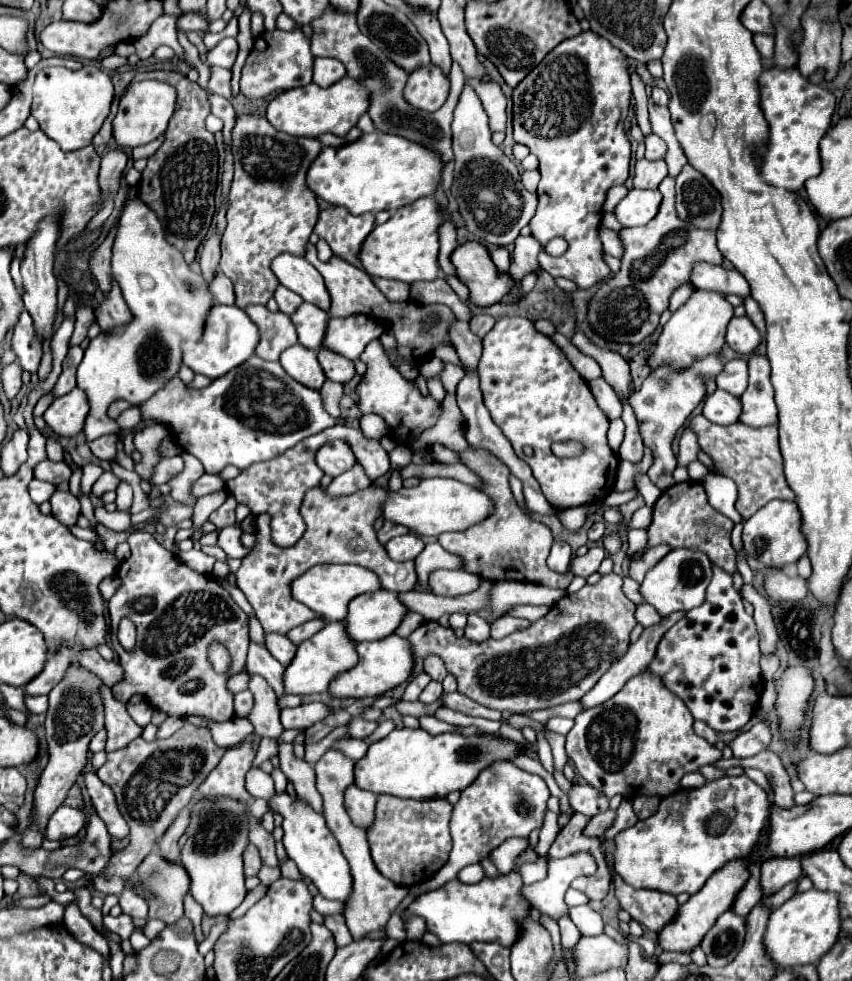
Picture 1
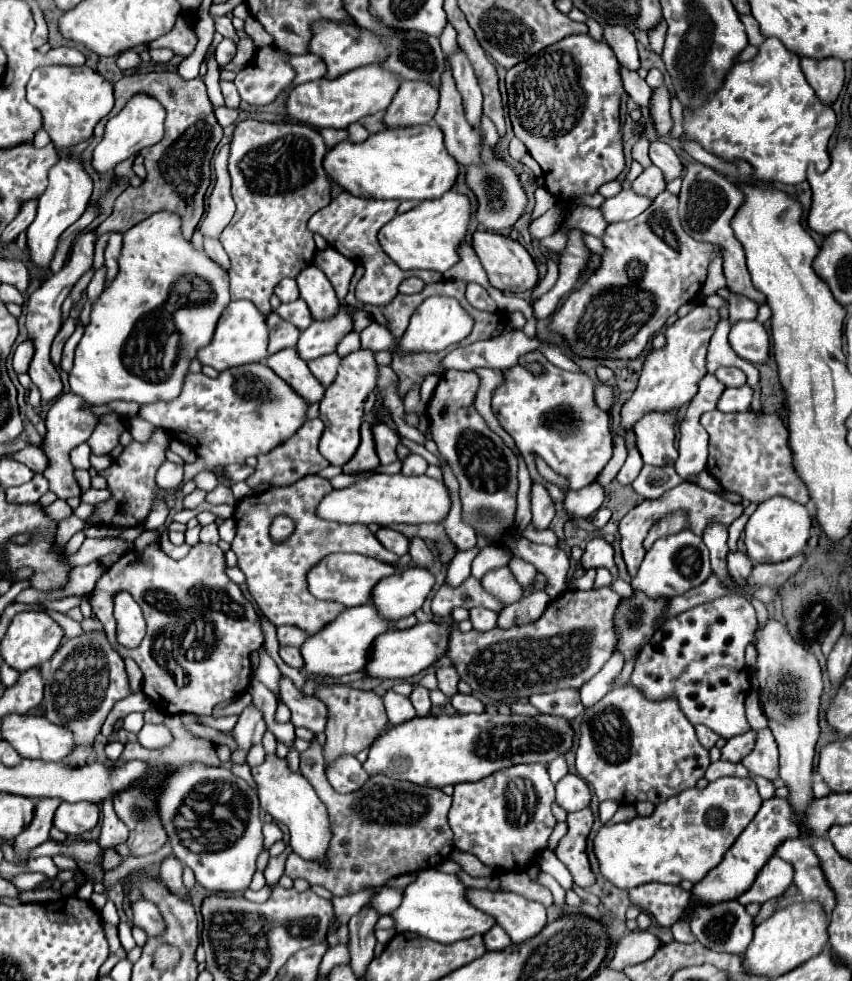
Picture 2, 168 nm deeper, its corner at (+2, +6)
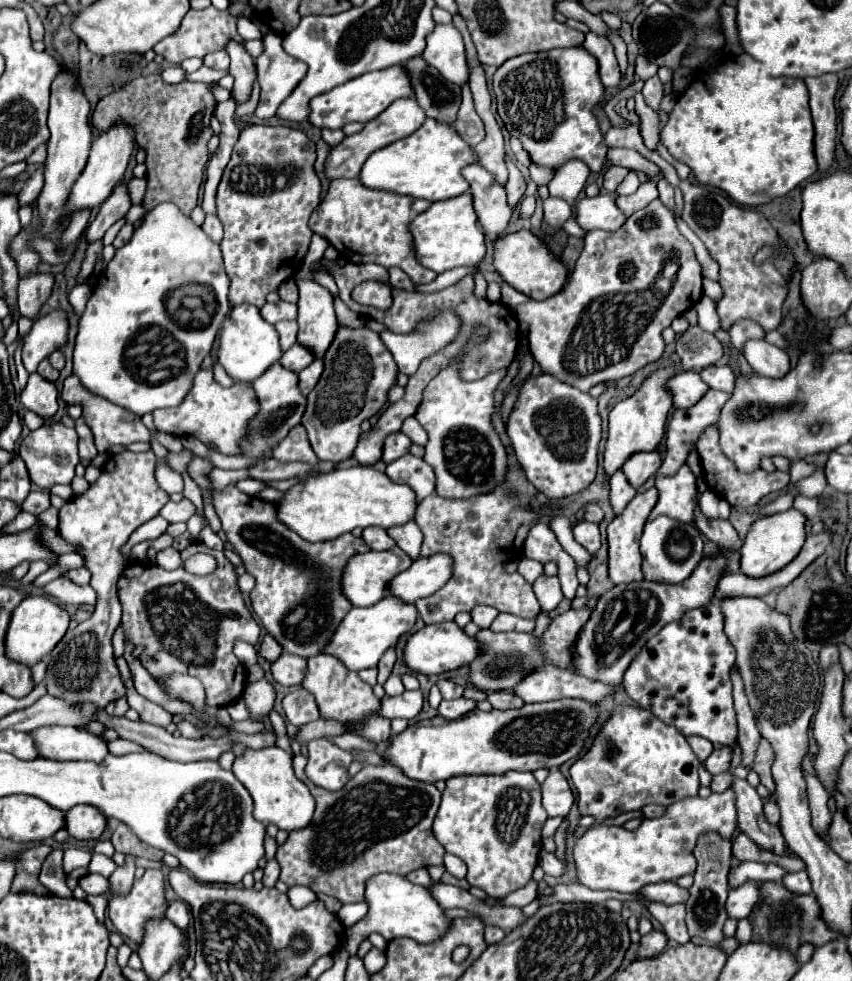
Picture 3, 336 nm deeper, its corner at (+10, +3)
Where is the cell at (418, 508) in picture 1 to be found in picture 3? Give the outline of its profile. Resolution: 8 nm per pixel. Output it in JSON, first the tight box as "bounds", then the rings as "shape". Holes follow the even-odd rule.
{"bounds":[277,466,415,542],"shape":[[[373,466],[337,468],[319,476],[307,476],[291,486],[277,502],[277,518],[309,542],[333,540],[345,532],[367,526],[397,526],[415,516],[415,492],[407,484],[397,484]]]}

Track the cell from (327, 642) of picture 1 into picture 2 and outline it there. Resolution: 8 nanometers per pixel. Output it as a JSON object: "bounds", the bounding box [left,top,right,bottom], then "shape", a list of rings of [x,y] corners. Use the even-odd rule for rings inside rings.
{"bounds":[301,605,387,677],"shape":[[[359,605],[341,611],[331,623],[327,623],[321,631],[307,637],[301,647],[303,671],[309,675],[323,677],[341,677],[345,673],[361,671],[369,659],[369,649],[377,635],[387,631],[387,621],[383,621],[371,605]]]}

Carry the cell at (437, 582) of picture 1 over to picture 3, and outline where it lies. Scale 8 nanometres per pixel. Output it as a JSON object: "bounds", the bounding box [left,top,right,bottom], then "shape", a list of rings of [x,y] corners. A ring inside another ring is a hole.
{"bounds":[387,520,423,560],"shape":[[[409,520],[407,524],[399,524],[399,526],[395,526],[395,528],[387,528],[387,534],[395,540],[395,544],[397,544],[407,556],[411,556],[413,560],[419,558],[419,550],[421,550],[423,536],[421,536],[421,530],[419,530],[419,526],[415,524],[415,520]]]}

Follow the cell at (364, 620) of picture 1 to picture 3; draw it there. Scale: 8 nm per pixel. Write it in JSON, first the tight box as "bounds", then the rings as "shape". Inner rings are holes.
{"bounds":[389,554,453,604],"shape":[[[435,554],[419,558],[411,568],[397,574],[389,584],[389,594],[401,598],[407,604],[415,604],[419,598],[427,598],[437,592],[453,572],[453,560],[447,554]]]}

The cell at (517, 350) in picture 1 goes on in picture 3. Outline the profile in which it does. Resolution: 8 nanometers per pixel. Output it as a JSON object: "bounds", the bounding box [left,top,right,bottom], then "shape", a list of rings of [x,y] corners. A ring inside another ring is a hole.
{"bounds":[507,374,601,498],"shape":[[[539,374],[535,378],[527,378],[519,388],[519,400],[507,420],[507,434],[515,448],[517,460],[525,470],[529,482],[543,492],[547,498],[565,498],[585,490],[597,474],[597,448],[601,440],[601,418],[597,412],[597,400],[589,394],[571,388],[555,380],[553,376]]]}

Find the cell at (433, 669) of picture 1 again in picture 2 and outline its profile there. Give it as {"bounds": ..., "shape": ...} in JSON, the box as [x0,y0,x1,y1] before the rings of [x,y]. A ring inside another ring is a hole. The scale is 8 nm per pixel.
{"bounds":[435,667,459,697],"shape":[[[439,667],[435,669],[437,681],[439,681],[439,691],[443,691],[447,697],[453,697],[457,693],[457,683],[459,683],[459,675],[453,667]]]}

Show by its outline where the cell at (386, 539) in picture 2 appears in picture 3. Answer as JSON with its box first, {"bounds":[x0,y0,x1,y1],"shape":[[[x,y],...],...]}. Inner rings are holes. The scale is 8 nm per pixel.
{"bounds":[361,526,395,550],"shape":[[[375,526],[365,528],[361,536],[363,536],[365,544],[367,544],[371,550],[389,550],[389,548],[395,546],[393,538],[391,538],[383,528],[375,528]]]}

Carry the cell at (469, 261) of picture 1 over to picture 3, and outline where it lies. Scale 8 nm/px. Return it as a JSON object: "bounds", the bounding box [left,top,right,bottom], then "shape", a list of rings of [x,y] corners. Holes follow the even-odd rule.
{"bounds":[495,230,569,300],"shape":[[[519,230],[495,240],[495,268],[507,284],[531,300],[547,300],[549,296],[561,292],[569,276],[569,266],[557,258],[549,246],[531,230]]]}

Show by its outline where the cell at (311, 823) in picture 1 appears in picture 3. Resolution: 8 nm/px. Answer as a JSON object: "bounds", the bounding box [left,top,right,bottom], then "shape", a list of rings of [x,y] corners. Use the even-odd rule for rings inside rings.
{"bounds":[233,746,315,830],"shape":[[[271,746],[261,750],[245,750],[233,762],[233,774],[249,790],[255,802],[255,818],[263,824],[277,824],[281,830],[301,830],[305,828],[315,812],[315,800],[301,780],[297,780],[291,764],[291,754]]]}

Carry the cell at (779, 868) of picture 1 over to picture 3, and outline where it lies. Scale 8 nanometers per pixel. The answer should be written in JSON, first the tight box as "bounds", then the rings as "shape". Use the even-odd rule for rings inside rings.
{"bounds":[727,882,761,920],"shape":[[[747,882],[739,888],[731,888],[729,890],[729,898],[727,898],[727,916],[741,920],[747,918],[749,912],[753,910],[753,906],[759,900],[759,884],[761,882]]]}

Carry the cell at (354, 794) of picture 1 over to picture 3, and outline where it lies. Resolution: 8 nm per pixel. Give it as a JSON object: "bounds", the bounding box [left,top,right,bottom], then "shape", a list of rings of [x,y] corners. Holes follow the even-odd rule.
{"bounds":[305,738,353,790],"shape":[[[317,738],[307,744],[309,756],[305,772],[311,782],[327,790],[339,790],[347,784],[347,768],[353,762],[351,752],[341,750],[327,738]]]}

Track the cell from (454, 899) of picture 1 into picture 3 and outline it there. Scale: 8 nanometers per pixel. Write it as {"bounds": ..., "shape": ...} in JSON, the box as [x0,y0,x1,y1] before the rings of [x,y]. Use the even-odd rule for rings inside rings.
{"bounds":[343,872,451,956],"shape":[[[389,872],[379,874],[379,876],[371,876],[371,880],[367,880],[367,884],[365,884],[365,902],[369,906],[367,916],[345,930],[343,946],[351,956],[357,954],[359,944],[365,938],[369,938],[369,934],[373,934],[373,932],[381,934],[385,940],[405,936],[405,938],[413,938],[421,944],[427,944],[427,942],[433,942],[439,936],[443,936],[443,932],[451,924],[451,920],[445,918],[443,908],[439,904],[435,904],[435,900],[431,898],[427,888],[415,886],[407,878],[395,876],[395,874],[389,874]]]}

